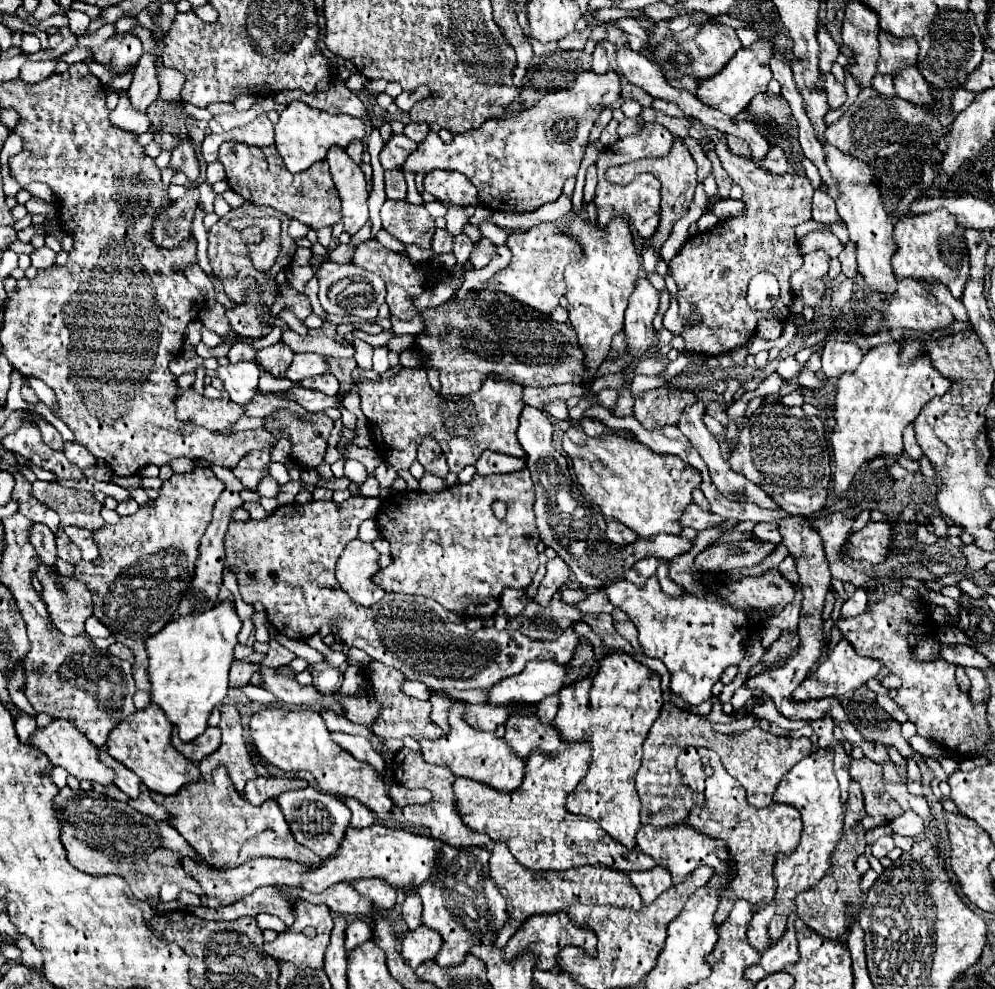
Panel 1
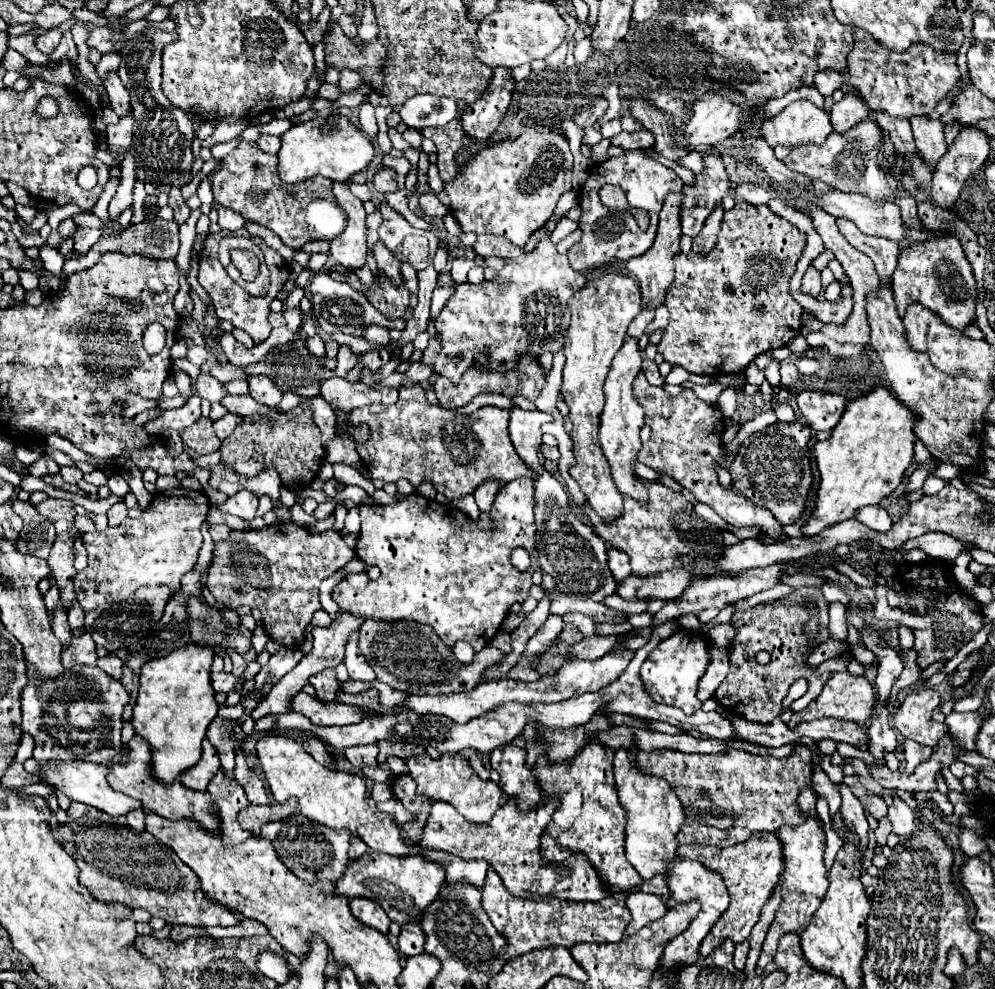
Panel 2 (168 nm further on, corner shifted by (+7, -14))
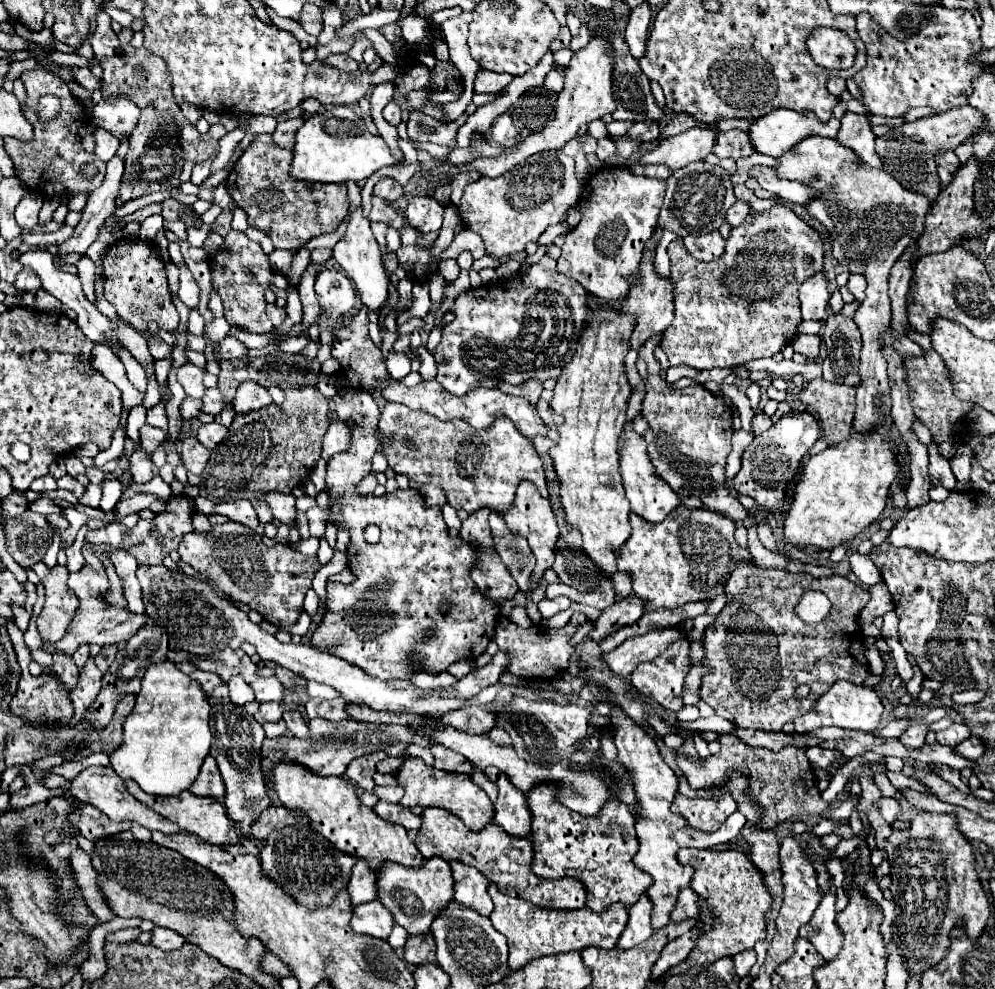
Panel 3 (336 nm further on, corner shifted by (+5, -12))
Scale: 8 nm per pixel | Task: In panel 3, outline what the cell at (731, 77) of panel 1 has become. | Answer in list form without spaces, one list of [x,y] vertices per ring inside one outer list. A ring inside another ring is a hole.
[[[695,126],[677,136],[659,140],[659,146],[653,152],[641,156],[639,164],[667,164],[673,170],[679,170],[691,162],[705,160],[713,148],[717,128],[713,126]]]

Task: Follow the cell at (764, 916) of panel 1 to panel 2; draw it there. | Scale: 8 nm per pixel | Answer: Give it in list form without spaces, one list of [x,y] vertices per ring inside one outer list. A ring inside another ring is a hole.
[[[745,940],[743,944],[739,944],[739,946],[735,948],[735,954],[733,954],[733,964],[735,964],[737,970],[743,970],[745,960],[747,960],[747,954],[749,954],[749,942]]]

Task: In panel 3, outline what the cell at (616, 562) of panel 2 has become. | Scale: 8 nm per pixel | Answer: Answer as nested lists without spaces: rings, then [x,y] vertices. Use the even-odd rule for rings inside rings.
[[[617,570],[617,572],[613,574],[611,582],[613,582],[613,590],[615,590],[615,594],[617,594],[619,600],[623,600],[623,598],[627,598],[629,594],[633,594],[633,590],[631,590],[631,574],[621,574],[621,572]]]

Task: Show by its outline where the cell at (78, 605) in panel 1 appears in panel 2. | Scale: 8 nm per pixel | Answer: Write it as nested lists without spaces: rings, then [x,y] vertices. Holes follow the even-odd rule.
[[[83,632],[81,636],[73,636],[71,644],[63,650],[63,666],[71,668],[71,666],[81,666],[81,664],[89,664],[95,666],[97,660],[97,652],[95,652],[95,642],[91,640],[91,636],[87,636],[87,632]]]

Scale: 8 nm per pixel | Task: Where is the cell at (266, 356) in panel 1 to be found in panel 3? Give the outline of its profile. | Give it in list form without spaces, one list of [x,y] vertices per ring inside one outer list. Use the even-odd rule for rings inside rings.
[[[245,380],[239,390],[237,390],[237,396],[233,400],[233,406],[235,406],[235,412],[251,412],[251,410],[259,410],[263,406],[269,406],[273,400],[269,396],[269,392],[257,384],[255,380]]]

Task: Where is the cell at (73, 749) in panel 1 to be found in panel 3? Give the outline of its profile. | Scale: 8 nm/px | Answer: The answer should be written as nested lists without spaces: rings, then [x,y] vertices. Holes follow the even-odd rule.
[[[99,766],[99,768],[85,768],[85,770],[69,784],[69,790],[71,790],[71,794],[73,794],[77,800],[99,808],[101,812],[105,812],[105,814],[107,814],[111,820],[115,820],[115,822],[131,820],[131,822],[137,822],[137,824],[141,824],[141,826],[145,826],[145,828],[149,828],[149,830],[161,830],[161,832],[165,832],[165,834],[169,834],[169,832],[181,832],[175,822],[169,822],[167,818],[159,816],[155,810],[149,810],[149,806],[137,802],[137,800],[125,790],[123,780],[117,778],[117,774],[113,774],[113,768],[109,768],[109,766],[107,766],[107,768],[101,768],[101,766]]]

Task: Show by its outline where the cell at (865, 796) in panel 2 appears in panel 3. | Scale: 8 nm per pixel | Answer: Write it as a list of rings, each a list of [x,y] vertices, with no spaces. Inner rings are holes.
[[[851,796],[851,800],[847,798],[845,802],[841,802],[835,810],[829,812],[829,818],[833,820],[843,820],[843,818],[849,818],[849,812],[859,804],[859,796]]]

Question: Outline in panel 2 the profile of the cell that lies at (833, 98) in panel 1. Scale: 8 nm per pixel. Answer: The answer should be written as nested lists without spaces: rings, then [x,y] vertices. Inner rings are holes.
[[[797,100],[789,104],[783,112],[763,122],[761,126],[761,136],[771,148],[777,144],[791,148],[823,144],[831,132],[833,124],[829,120],[829,114],[809,100]]]

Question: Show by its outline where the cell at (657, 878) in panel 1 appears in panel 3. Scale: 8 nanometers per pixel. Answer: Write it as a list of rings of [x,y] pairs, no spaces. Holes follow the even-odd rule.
[[[643,894],[629,908],[629,922],[627,922],[625,932],[619,938],[619,944],[617,944],[619,948],[633,948],[653,934],[651,912],[653,912],[653,902],[649,902],[649,896]]]

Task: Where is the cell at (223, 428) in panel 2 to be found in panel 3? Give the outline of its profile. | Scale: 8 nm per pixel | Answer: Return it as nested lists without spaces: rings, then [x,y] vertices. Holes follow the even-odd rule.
[[[211,422],[211,424],[203,424],[199,430],[197,430],[197,438],[201,444],[205,444],[207,448],[215,448],[227,434],[227,428],[217,424],[217,422]]]

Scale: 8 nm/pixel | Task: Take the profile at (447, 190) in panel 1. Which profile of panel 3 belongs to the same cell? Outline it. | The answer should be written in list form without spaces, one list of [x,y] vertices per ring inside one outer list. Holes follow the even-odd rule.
[[[417,196],[409,202],[405,216],[421,232],[437,232],[443,220],[443,206],[433,196]]]

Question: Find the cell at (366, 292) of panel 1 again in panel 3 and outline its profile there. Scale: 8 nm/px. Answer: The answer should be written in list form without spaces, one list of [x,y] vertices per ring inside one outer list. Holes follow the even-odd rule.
[[[323,268],[315,278],[315,294],[323,314],[333,326],[357,304],[357,290],[353,290],[353,282],[349,282],[349,278],[339,270]]]

